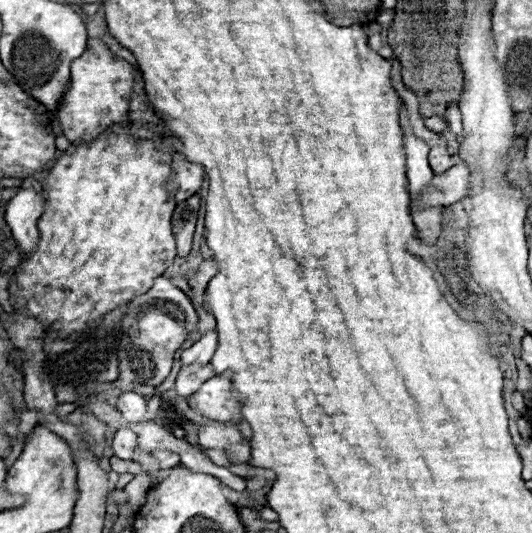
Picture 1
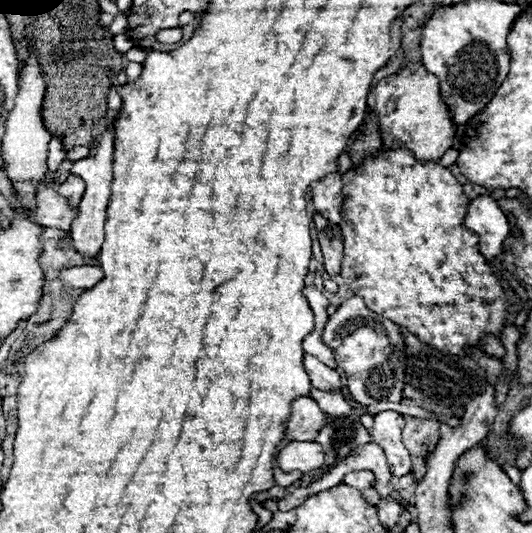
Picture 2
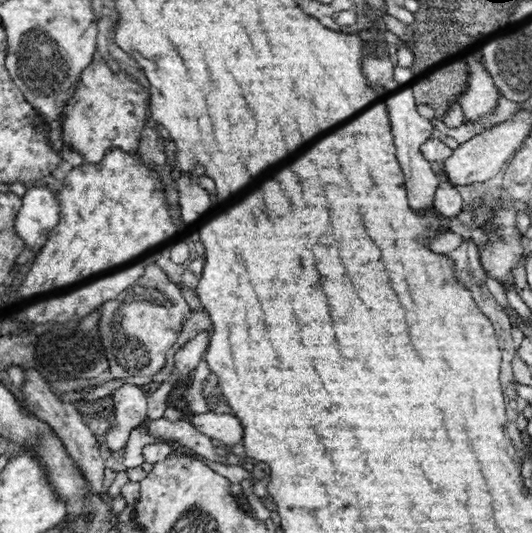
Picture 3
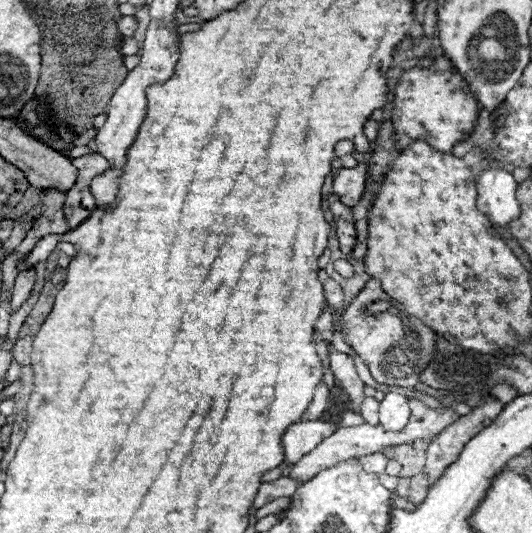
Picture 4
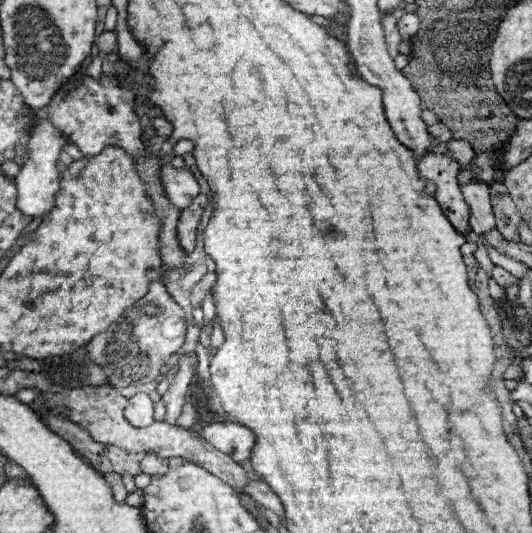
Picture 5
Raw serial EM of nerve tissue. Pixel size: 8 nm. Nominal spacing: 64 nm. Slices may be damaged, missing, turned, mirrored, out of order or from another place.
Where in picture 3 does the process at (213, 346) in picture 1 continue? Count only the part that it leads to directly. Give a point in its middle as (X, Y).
(186, 358)

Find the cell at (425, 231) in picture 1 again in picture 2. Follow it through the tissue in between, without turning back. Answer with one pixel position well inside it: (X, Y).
(87, 232)

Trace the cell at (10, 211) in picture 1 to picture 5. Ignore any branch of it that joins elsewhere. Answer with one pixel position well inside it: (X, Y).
(37, 182)

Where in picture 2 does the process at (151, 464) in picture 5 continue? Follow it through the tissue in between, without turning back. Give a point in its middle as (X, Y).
(362, 480)

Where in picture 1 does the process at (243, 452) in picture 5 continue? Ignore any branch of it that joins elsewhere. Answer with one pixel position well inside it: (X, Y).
(219, 437)

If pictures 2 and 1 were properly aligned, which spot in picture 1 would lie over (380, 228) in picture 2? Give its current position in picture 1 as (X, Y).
(134, 210)

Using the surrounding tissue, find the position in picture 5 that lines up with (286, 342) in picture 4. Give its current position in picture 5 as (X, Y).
(245, 342)

